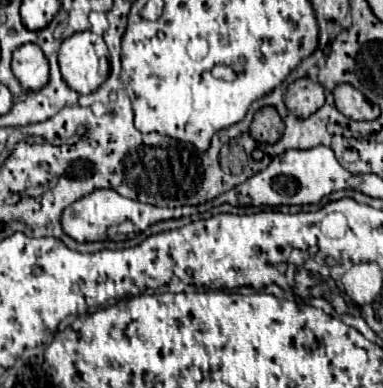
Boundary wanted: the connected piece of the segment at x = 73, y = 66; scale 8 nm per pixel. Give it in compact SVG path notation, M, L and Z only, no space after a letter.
M81 31L59 47L59 67L65 83L77 93L95 91L109 75L109 51L101 35Z

